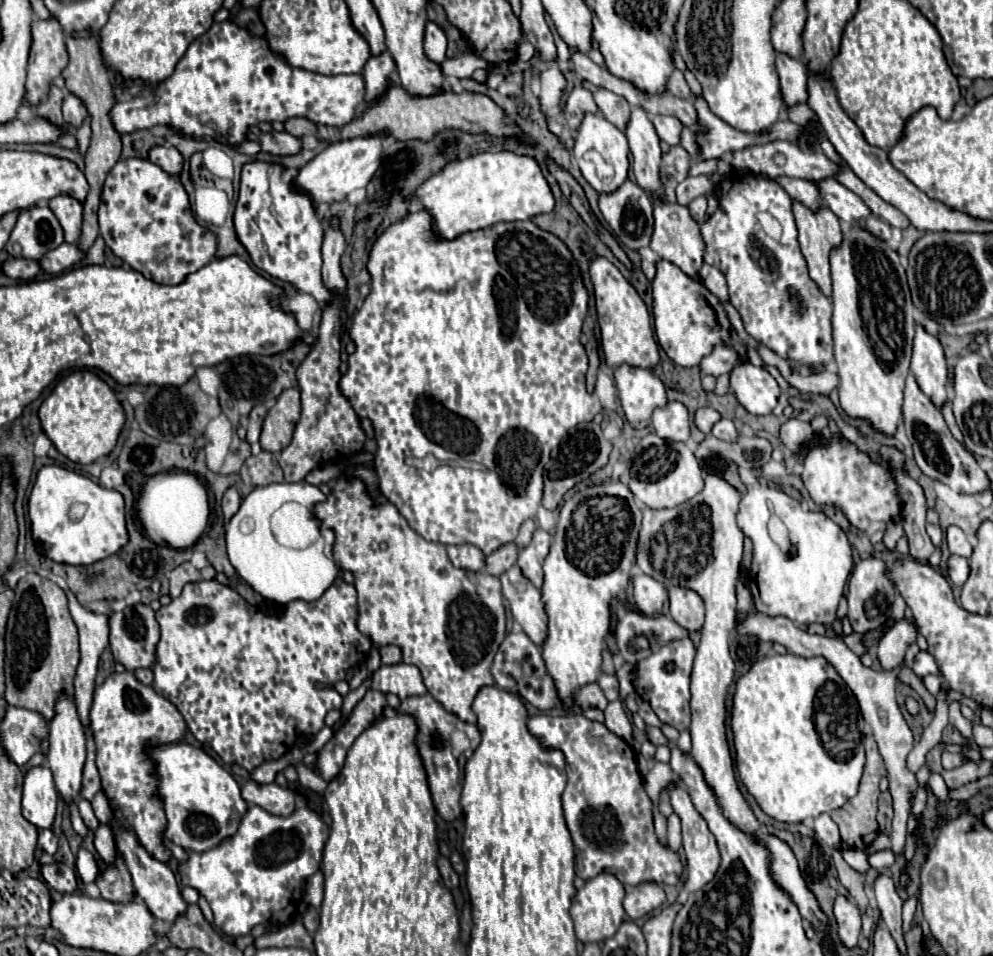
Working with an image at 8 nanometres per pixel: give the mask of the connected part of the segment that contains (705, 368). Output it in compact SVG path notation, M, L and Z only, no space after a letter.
M718 346L712 350L708 356L702 358L700 370L710 376L720 376L730 372L738 364L738 354L734 352L732 346Z

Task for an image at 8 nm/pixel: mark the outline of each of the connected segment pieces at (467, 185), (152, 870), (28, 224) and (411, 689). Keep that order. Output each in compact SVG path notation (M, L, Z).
M502 150L502 152L482 152L476 154L472 158L466 158L464 162L450 162L440 174L436 174L436 178L430 178L428 182L424 182L424 186L420 186L420 190L416 190L416 194L412 196L420 198L424 208L432 214L434 218L434 230L440 238L452 240L464 232L472 232L472 230L480 230L480 228L488 228L494 226L496 222L514 222L514 220L530 220L538 214L546 214L554 210L554 194L538 166L538 162L532 156L518 156L514 152Z
M112 820L110 826L112 826L114 838L116 838L116 848L122 852L122 858L124 858L124 862L126 862L130 874L132 874L136 894L146 902L146 906L150 908L150 912L152 912L156 918L166 920L166 922L174 922L178 916L186 914L188 904L184 902L184 898L182 898L182 894L180 894L180 886L178 886L178 882L176 882L174 872L172 872L166 864L154 860L154 858L138 844L136 836L134 836L132 832L126 832L118 820Z
M32 206L32 208L22 210L18 214L18 220L16 220L16 226L14 226L12 234L10 234L10 240L6 242L6 250L14 258L32 258L32 260L38 260L48 250L54 250L62 242L64 242L62 226L56 220L56 216L52 214L52 210L48 206Z
M404 662L392 666L380 666L372 676L370 688L380 692L392 692L400 700L428 692L420 670L414 664L404 664Z

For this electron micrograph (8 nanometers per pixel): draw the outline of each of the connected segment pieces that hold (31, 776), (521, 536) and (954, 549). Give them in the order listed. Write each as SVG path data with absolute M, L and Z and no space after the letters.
M32 766L24 776L22 814L38 828L50 828L56 816L58 792L54 788L52 772L46 766Z
M524 520L524 524L520 526L520 532L518 532L518 536L516 536L516 544L518 544L518 548L524 548L524 546L528 546L528 542L532 540L532 534L534 534L534 530L536 530L536 524L534 524L534 520Z
M948 526L948 530L946 530L946 540L948 540L948 550L950 550L950 554L970 558L972 546L970 546L966 534L964 534L958 526Z

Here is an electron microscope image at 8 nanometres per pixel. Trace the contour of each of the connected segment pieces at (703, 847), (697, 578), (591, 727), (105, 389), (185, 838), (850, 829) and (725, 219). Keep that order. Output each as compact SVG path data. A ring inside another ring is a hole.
M672 788L670 790L670 798L672 798L674 812L682 820L682 844L684 844L686 862L688 862L688 882L684 884L684 890L678 894L678 902L684 904L688 900L690 892L700 890L702 886L706 886L714 878L714 874L716 874L716 870L720 866L720 852L718 852L718 846L716 846L714 834L708 830L706 820L700 816L700 812L694 808L688 792L684 788Z
M708 474L704 478L704 490L698 492L688 504L688 524L684 524L684 538L660 538L666 528L660 524L660 516L656 510L644 510L642 530L638 538L638 556L636 564L640 570L652 578L656 578L664 586L684 586L692 588L700 594L706 604L706 622L700 630L702 640L696 652L694 670L692 670L692 684L690 684L690 708L692 708L692 758L700 766L706 784L712 788L716 802L722 814L742 832L750 834L758 844L764 844L770 852L768 868L778 884L792 902L796 904L800 916L810 922L814 930L828 934L830 922L824 910L820 908L814 894L808 890L796 856L792 848L774 834L764 832L764 824L756 820L752 814L746 798L738 790L738 782L734 778L734 762L730 756L730 746L726 738L726 698L728 686L734 680L734 662L728 652L728 636L734 630L736 620L736 580L742 560L742 540L744 534L736 524L740 492L728 484L718 474Z
M540 714L528 720L528 728L542 742L542 746L558 748L566 756L568 788L562 794L562 806L576 850L576 876L580 876L582 880L590 880L602 872L608 872L626 886L636 886L640 882L656 882L670 886L678 884L682 874L682 862L678 852L670 850L668 844L662 844L654 832L654 804L644 790L644 780L636 768L636 754L632 746L614 732L610 732L602 722L588 720L582 714Z
M74 370L62 378L52 394L42 402L38 416L44 432L58 452L78 464L92 464L94 460L110 454L126 422L126 414L116 392L90 370Z
M186 742L152 748L150 756L156 762L156 772L160 774L158 794L164 800L168 818L168 828L164 834L168 840L186 850L206 852L236 834L238 824L248 810L248 804L244 802L240 786L230 772L226 772L204 750L194 748Z
M868 734L864 738L864 748L866 748L866 766L864 766L864 774L862 774L862 780L860 780L860 790L854 798L850 798L842 808L836 808L830 812L832 820L838 824L840 828L840 836L842 836L842 842L850 848L856 848L856 850L866 850L878 836L878 822L876 822L876 802L878 802L878 796L880 796L880 778L886 776L886 766L880 758L880 752L876 750L876 742L874 738Z
M730 172L722 178L718 200L720 200L720 206L714 212L714 216L708 222L702 222L706 258L708 258L708 264L714 264L724 272L728 282L730 302L740 312L746 332L762 346L774 350L782 358L796 362L800 368L830 366L834 362L832 324L830 324L833 312L832 300L824 296L822 290L816 286L816 282L808 276L806 260L800 252L798 238L796 238L792 198L786 194L784 188L780 188L770 178L752 176L746 172ZM760 212L768 212L780 222L782 226L780 240L772 240L764 234L756 218Z

